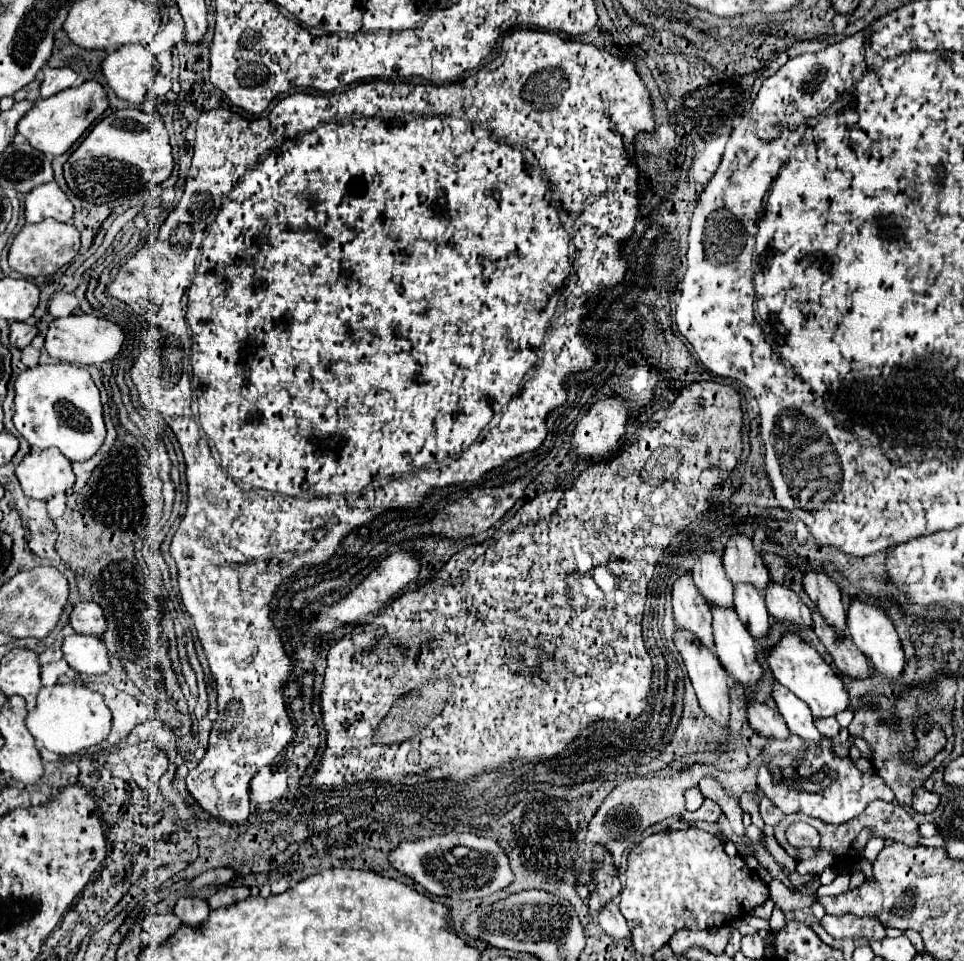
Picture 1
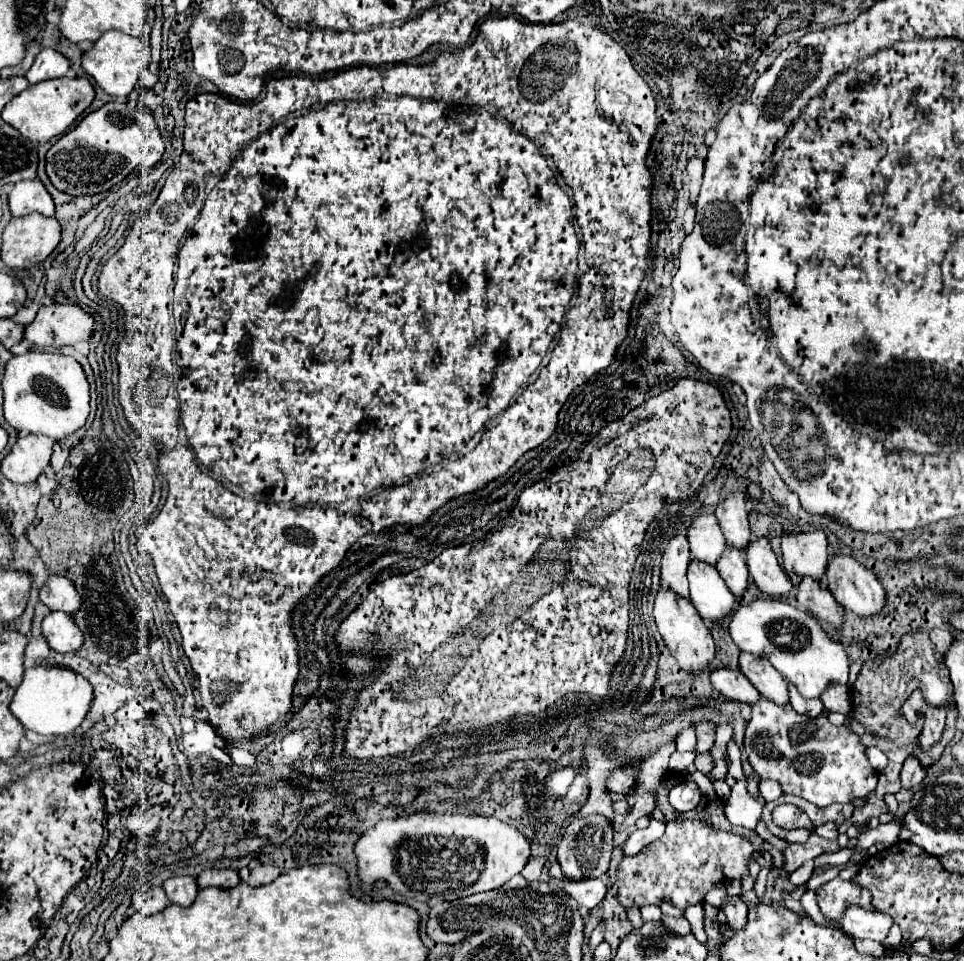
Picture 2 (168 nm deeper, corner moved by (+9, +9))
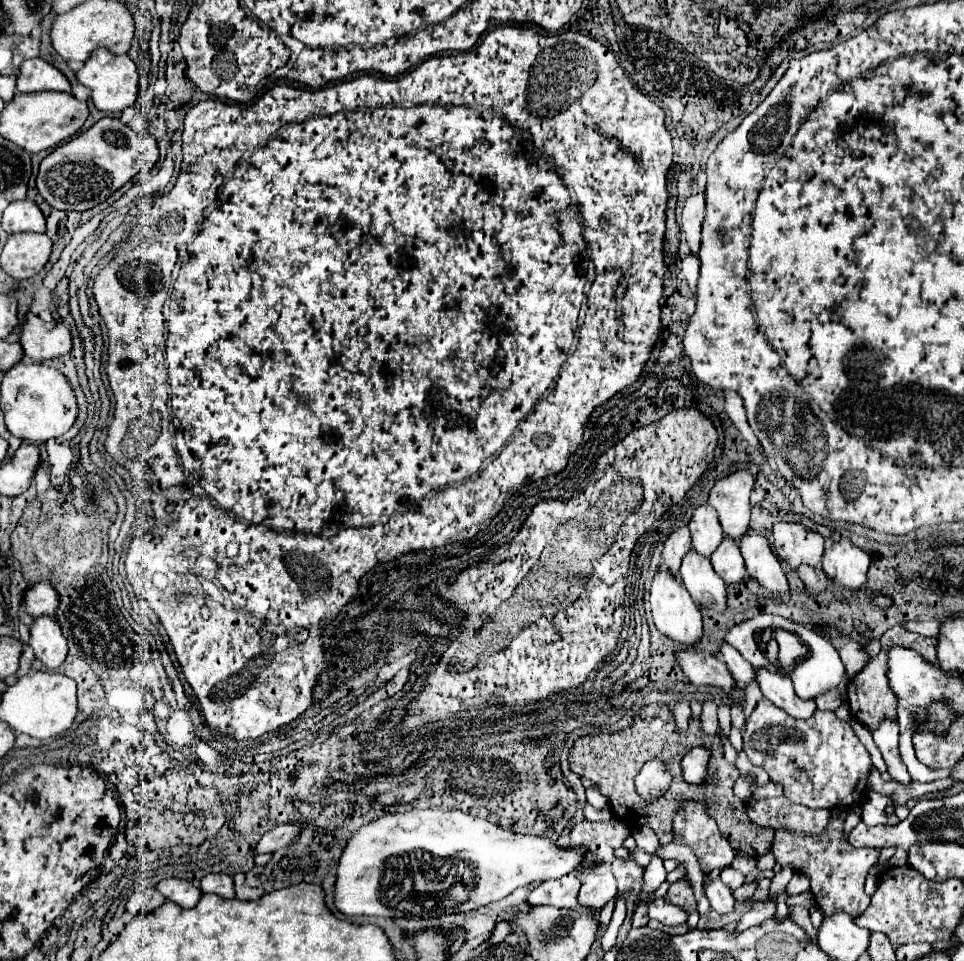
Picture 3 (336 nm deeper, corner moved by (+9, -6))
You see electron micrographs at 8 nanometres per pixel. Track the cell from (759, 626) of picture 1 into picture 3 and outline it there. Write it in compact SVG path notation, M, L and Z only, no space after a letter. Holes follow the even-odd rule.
M724 538L722 544L718 546L718 550L712 554L710 562L712 562L716 574L728 586L744 582L744 578L746 578L746 566L744 566L742 554L738 550L738 542L734 542L730 538Z

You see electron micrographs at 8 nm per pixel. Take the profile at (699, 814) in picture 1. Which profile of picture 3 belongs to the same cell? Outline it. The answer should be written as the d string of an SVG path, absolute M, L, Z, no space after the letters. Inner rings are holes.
M587 788L586 796L587 802L597 810L602 810L609 805L607 798L594 788Z

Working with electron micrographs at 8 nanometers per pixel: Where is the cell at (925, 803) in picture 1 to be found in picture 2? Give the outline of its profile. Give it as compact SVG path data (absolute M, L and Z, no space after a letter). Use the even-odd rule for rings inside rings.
M908 757L904 761L902 775L900 775L904 789L914 789L916 785L920 785L922 779L924 779L924 775L926 775L926 769L920 765L920 761L916 757Z

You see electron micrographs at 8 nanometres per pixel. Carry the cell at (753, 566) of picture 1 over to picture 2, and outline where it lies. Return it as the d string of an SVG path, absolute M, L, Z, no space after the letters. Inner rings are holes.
M734 491L726 495L726 499L716 505L716 517L724 531L726 543L744 551L744 547L752 537L750 525L748 525L746 495L742 491Z

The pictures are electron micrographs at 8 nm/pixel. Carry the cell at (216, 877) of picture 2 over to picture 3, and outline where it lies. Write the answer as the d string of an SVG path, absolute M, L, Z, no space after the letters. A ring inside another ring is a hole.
M208 874L208 876L204 876L202 882L200 882L200 890L204 894L218 894L224 900L236 898L236 894L234 894L234 882L226 874Z

